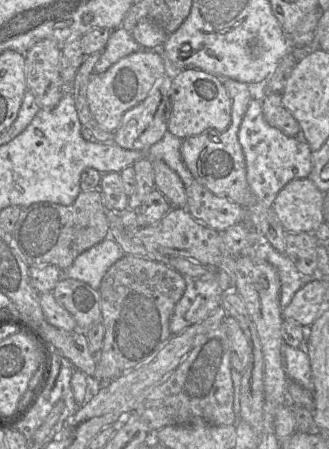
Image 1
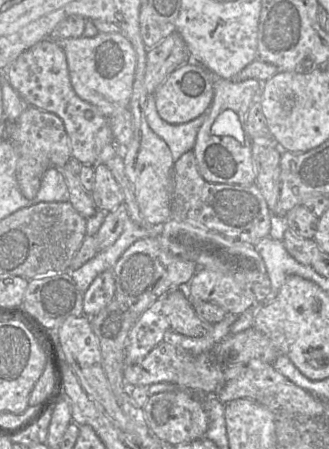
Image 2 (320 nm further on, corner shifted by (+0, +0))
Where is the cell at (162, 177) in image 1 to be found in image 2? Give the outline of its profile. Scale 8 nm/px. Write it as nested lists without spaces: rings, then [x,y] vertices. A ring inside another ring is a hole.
[[[100,33],[94,37],[53,37],[64,51],[70,82],[82,100],[96,106],[107,118],[114,112],[129,108],[136,68],[136,54],[130,41],[122,33]]]

